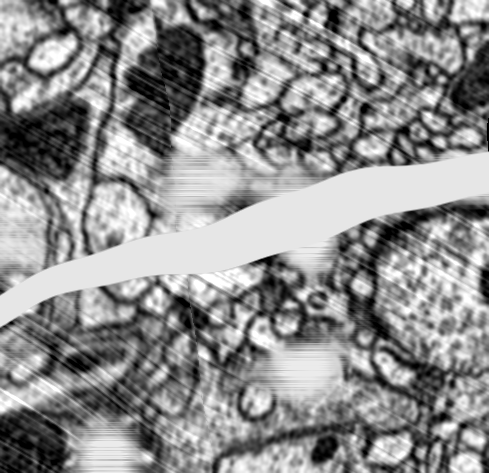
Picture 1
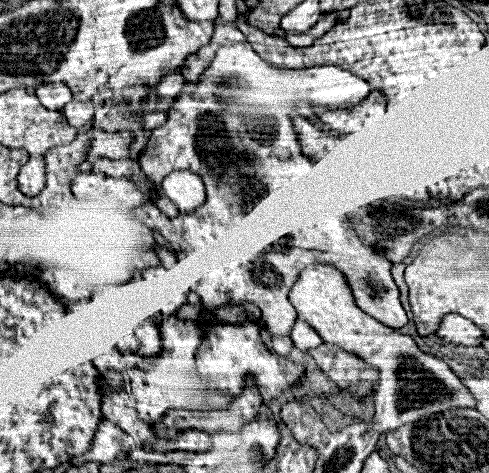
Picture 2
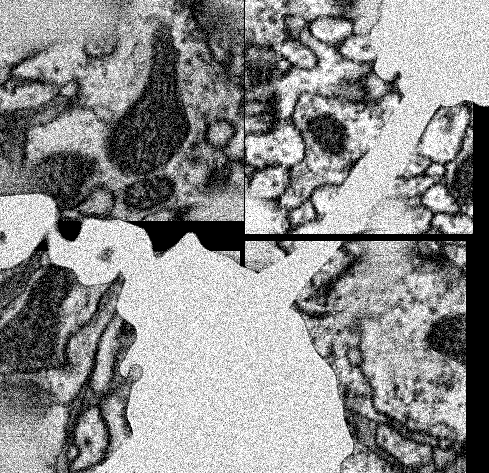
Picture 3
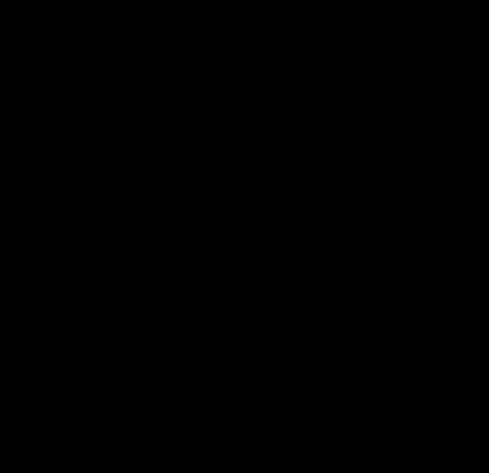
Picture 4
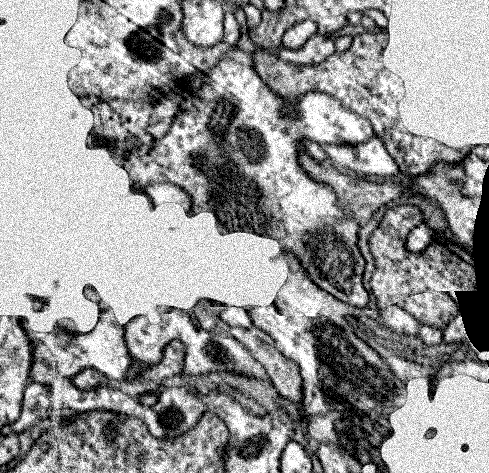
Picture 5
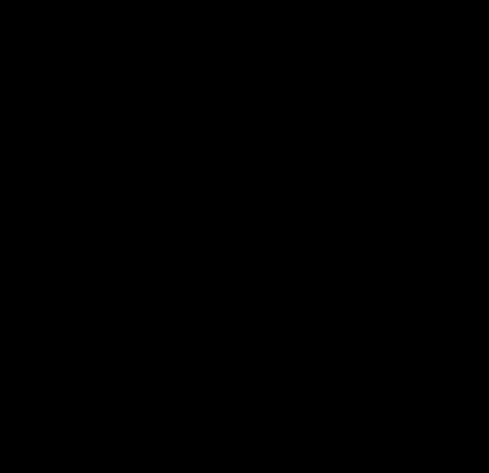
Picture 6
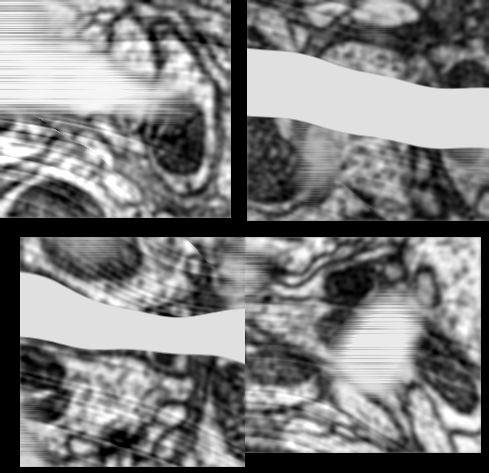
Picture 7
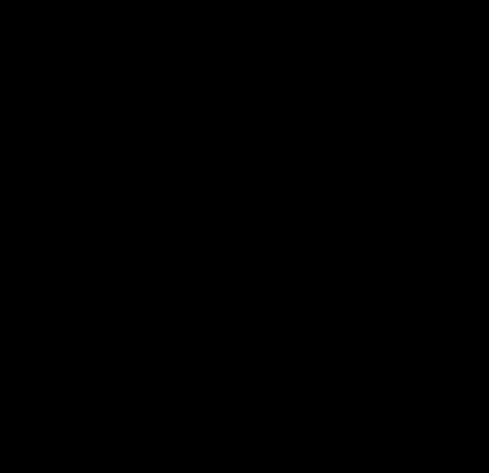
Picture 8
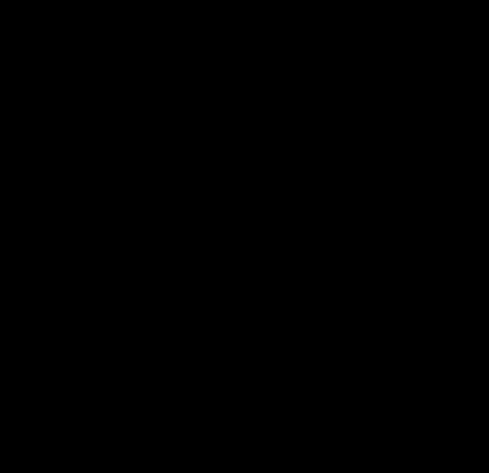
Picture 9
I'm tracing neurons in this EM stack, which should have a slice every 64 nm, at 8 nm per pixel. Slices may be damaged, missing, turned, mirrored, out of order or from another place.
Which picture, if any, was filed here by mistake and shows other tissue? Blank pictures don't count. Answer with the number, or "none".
7

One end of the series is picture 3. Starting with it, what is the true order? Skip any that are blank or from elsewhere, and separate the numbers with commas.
3, 5, 2, 1

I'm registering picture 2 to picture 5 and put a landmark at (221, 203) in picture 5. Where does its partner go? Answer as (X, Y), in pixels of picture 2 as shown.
(232, 190)

